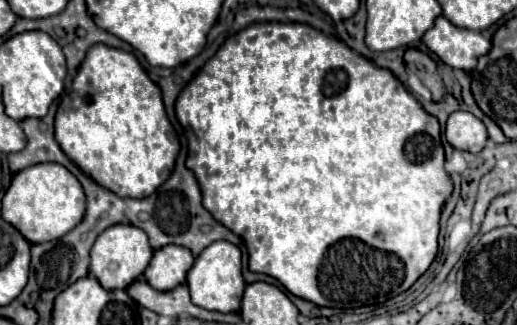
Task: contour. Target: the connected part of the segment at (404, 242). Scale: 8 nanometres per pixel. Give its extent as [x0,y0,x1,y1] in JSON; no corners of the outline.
[176,22,452,309]

